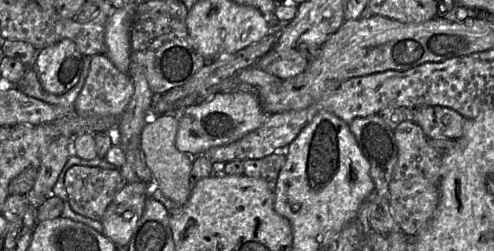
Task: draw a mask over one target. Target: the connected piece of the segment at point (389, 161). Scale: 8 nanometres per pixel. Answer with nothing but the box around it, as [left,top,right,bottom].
[348,114,397,196]

